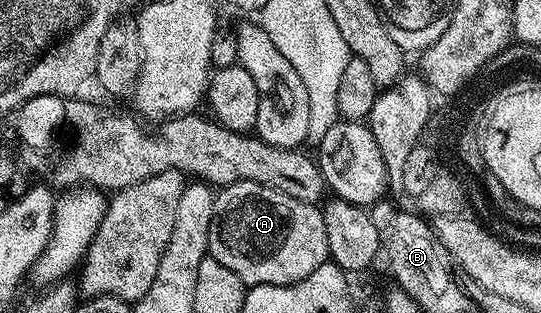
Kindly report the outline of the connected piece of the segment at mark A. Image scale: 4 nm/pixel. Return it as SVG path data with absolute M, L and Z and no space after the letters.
M244 180L218 189L215 205L213 206L213 218L209 222L209 246L207 250L213 259L221 262L221 266L229 266L229 270L233 270L233 274L237 274L237 278L241 278L244 285L247 286L256 284L296 284L305 278L309 278L309 274L313 274L313 270L317 270L321 265L328 263L329 260L325 222L323 221L322 211L315 204L301 202L297 198L289 198L289 194L281 194L281 190L269 190L269 186L261 186L257 182L245 182Z

